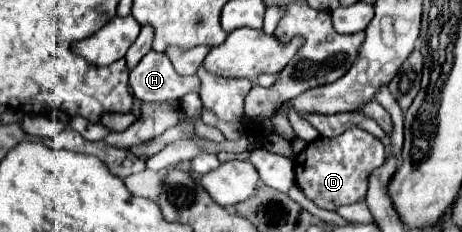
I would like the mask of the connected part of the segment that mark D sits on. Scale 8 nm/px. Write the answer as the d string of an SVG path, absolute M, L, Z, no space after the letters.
M351 127L333 139L319 137L311 141L295 157L295 183L317 207L335 211L341 205L365 199L367 179L373 169L385 163L385 157L385 145L377 137L361 131L359 127Z

